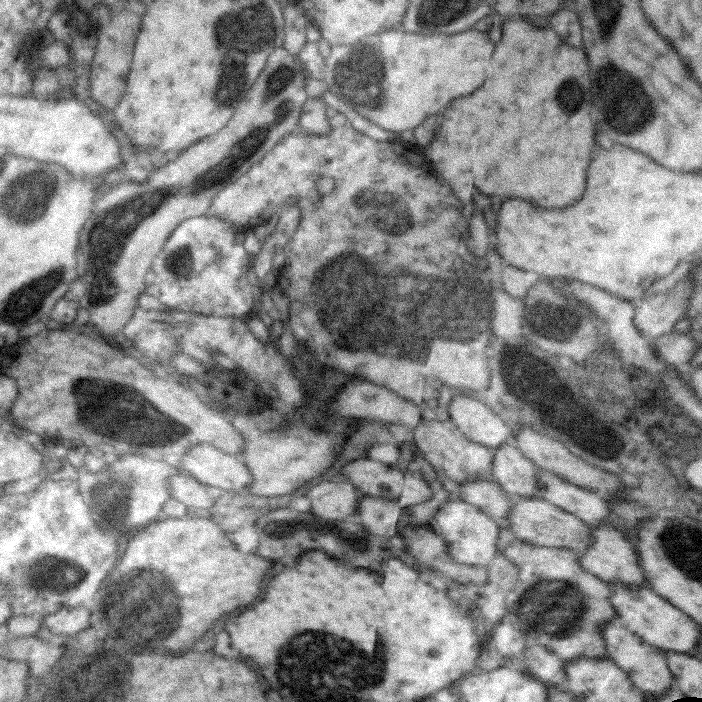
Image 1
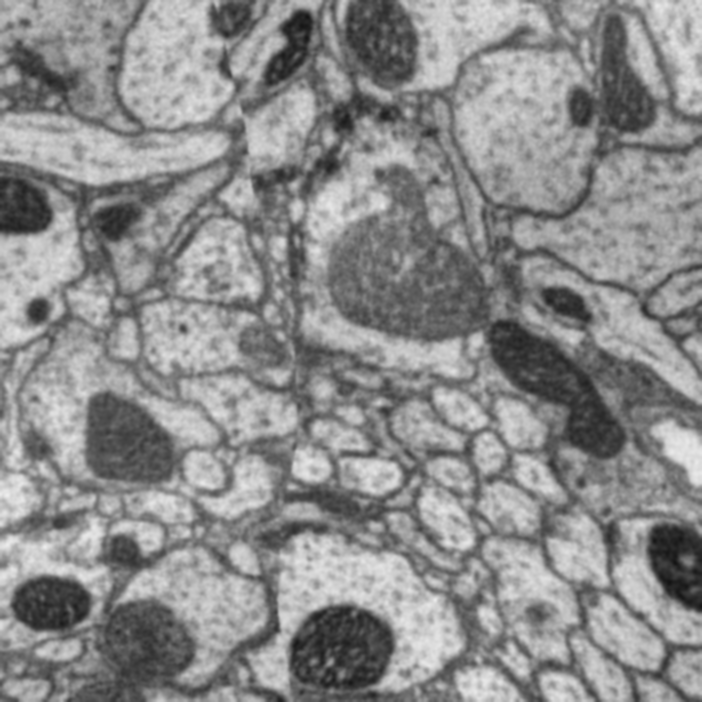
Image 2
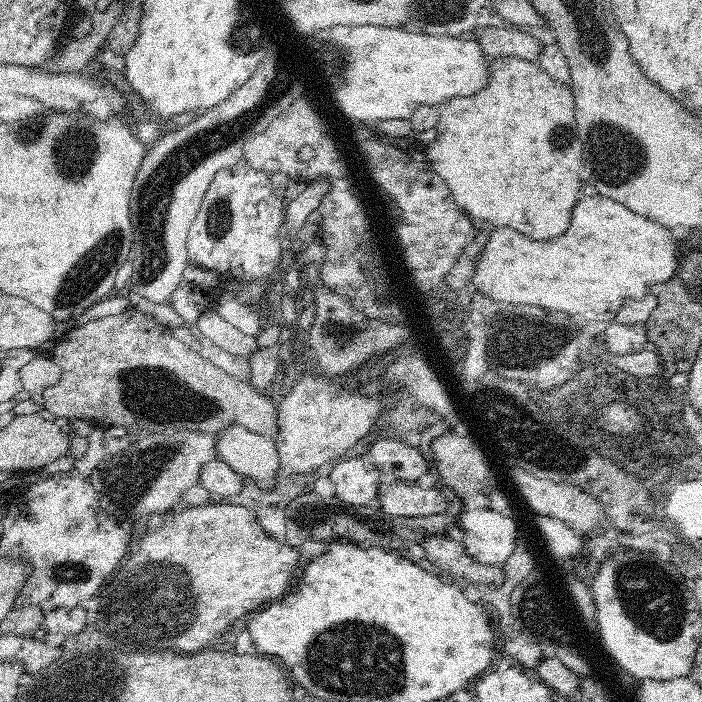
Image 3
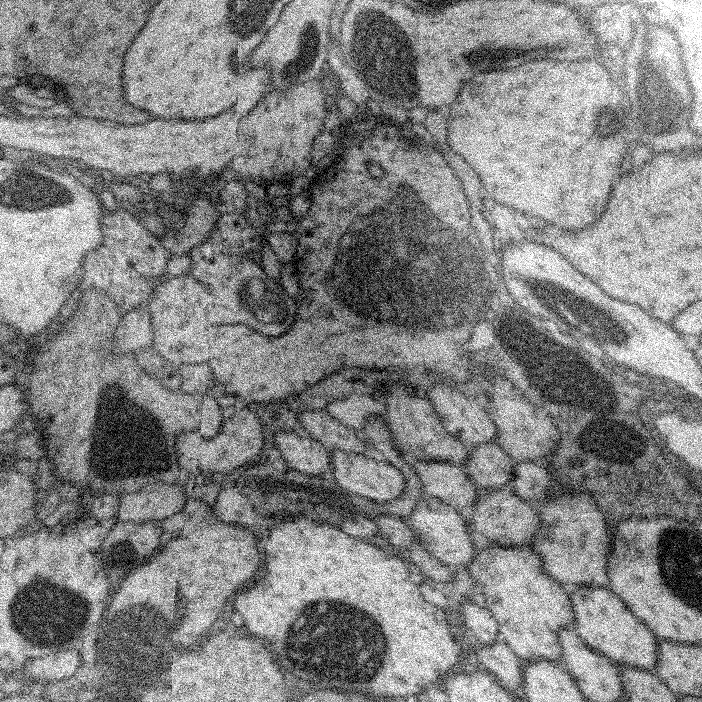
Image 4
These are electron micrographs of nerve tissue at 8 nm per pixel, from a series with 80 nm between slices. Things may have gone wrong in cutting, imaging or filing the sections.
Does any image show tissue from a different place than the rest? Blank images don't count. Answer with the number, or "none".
none

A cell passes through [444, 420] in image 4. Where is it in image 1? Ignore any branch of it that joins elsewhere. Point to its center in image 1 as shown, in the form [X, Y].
[482, 425]

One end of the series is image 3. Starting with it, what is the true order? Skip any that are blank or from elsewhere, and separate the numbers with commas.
3, 1, 2, 4

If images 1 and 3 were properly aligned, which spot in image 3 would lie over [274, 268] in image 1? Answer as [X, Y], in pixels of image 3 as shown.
[314, 224]

